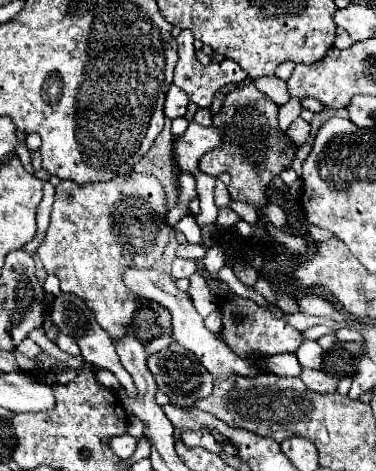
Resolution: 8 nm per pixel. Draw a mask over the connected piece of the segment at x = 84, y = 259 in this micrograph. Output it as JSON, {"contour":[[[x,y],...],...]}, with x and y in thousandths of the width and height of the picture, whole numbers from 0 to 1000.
{"contour":[[[346,367],[319,380],[298,380],[282,389],[197,389],[197,384],[160,384],[149,393],[149,427],[138,444],[138,469],[122,495],[117,516],[101,524],[101,546],[117,558],[122,575],[160,592],[160,614],[181,622],[213,626],[229,648],[255,669],[261,690],[298,715],[324,715],[335,690],[362,660],[362,626],[335,614],[324,597],[324,580],[335,567],[404,567],[436,537],[436,524],[452,507],[457,482],[436,473],[441,439],[436,439],[436,401],[420,380],[399,372]]]}

